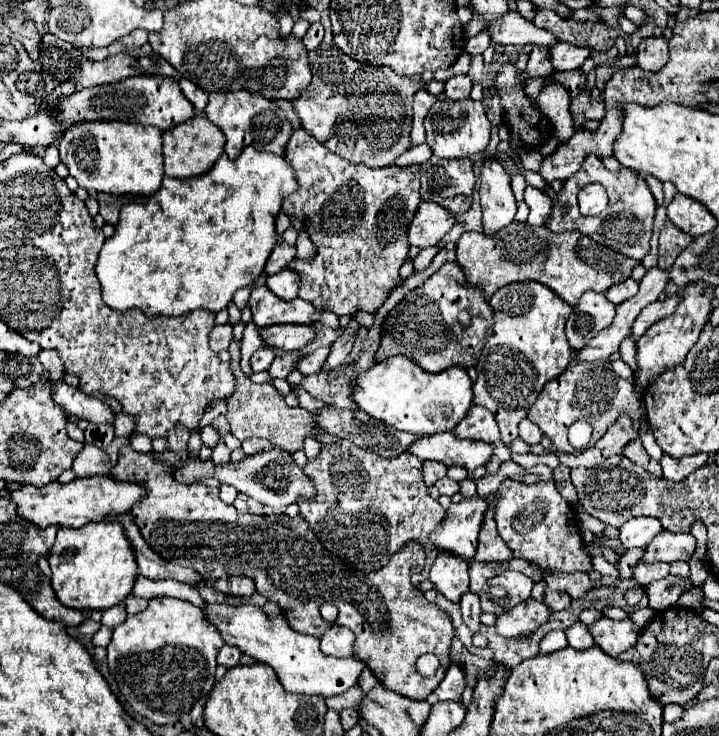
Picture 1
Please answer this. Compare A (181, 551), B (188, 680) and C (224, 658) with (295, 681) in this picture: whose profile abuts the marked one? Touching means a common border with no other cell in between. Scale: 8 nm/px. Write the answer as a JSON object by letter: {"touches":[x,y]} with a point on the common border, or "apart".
{"A":{"touches":[295,629]},"B":{"touches":[213,625]},"C":{"touches":[235,647]}}

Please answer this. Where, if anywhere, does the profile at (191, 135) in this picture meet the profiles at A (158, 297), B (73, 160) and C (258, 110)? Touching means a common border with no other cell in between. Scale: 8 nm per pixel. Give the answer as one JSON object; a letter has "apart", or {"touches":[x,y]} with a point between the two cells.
{"A":{"touches":[196,175]},"B":{"touches":[162,155]},"C":{"touches":[219,127]}}

